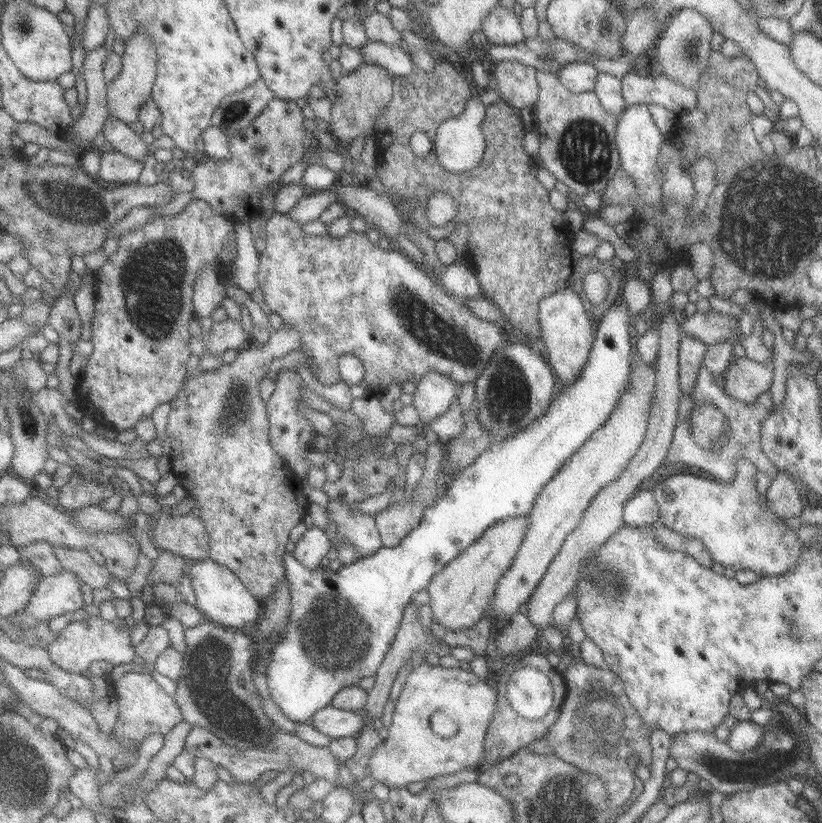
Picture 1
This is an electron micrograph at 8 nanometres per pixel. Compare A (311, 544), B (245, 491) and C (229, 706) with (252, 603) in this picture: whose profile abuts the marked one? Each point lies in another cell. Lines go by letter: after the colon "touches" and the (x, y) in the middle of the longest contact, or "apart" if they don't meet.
A: apart
B: touches (238, 577)
C: touches (220, 625)

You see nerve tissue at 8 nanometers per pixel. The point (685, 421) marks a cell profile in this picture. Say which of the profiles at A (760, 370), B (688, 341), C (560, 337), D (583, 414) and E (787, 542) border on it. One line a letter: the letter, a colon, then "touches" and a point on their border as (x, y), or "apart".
A: touches (740, 400)
B: touches (694, 383)
C: apart
D: apart
E: touches (735, 469)

